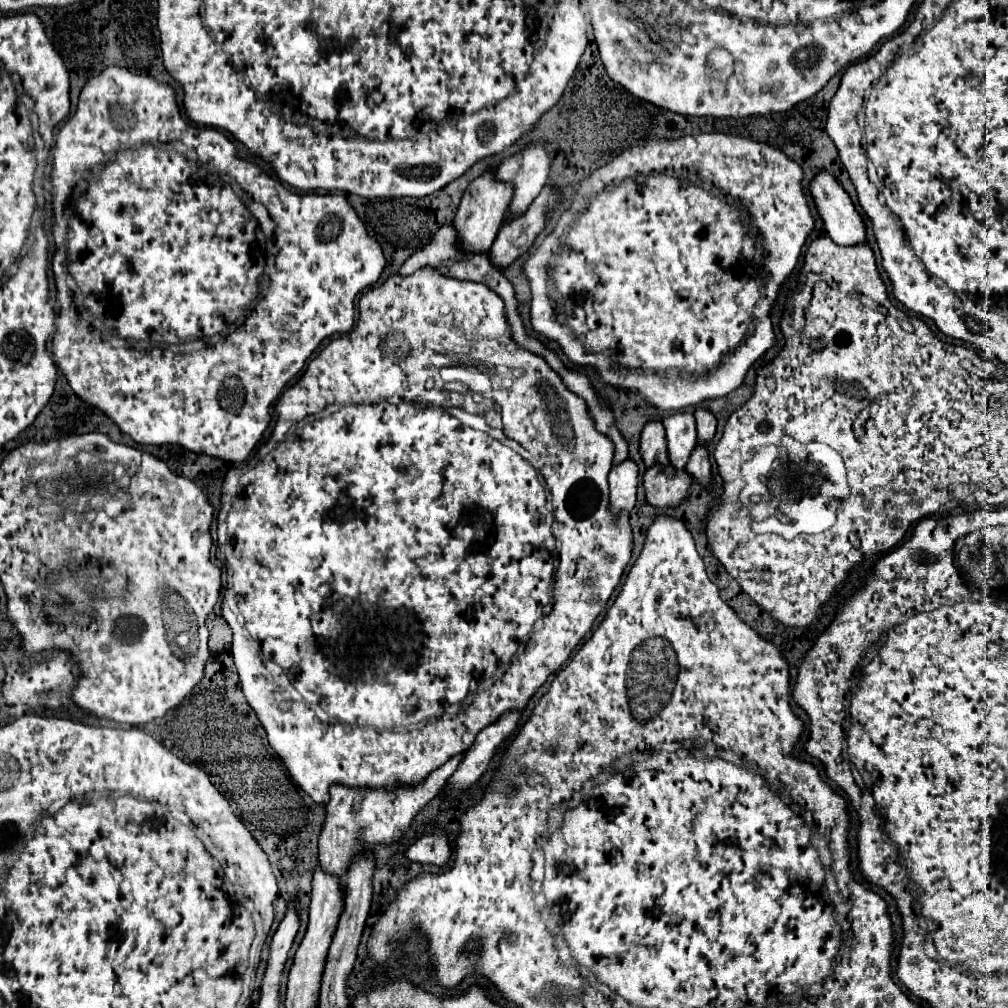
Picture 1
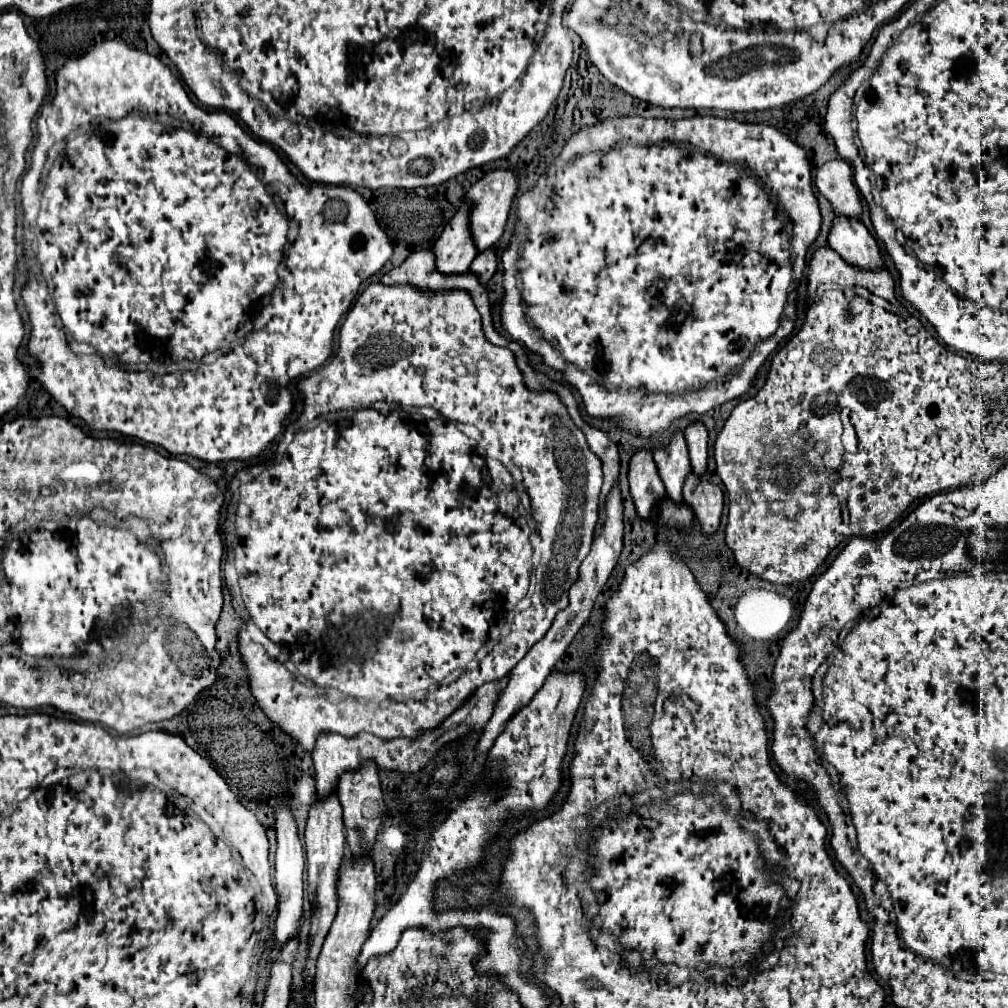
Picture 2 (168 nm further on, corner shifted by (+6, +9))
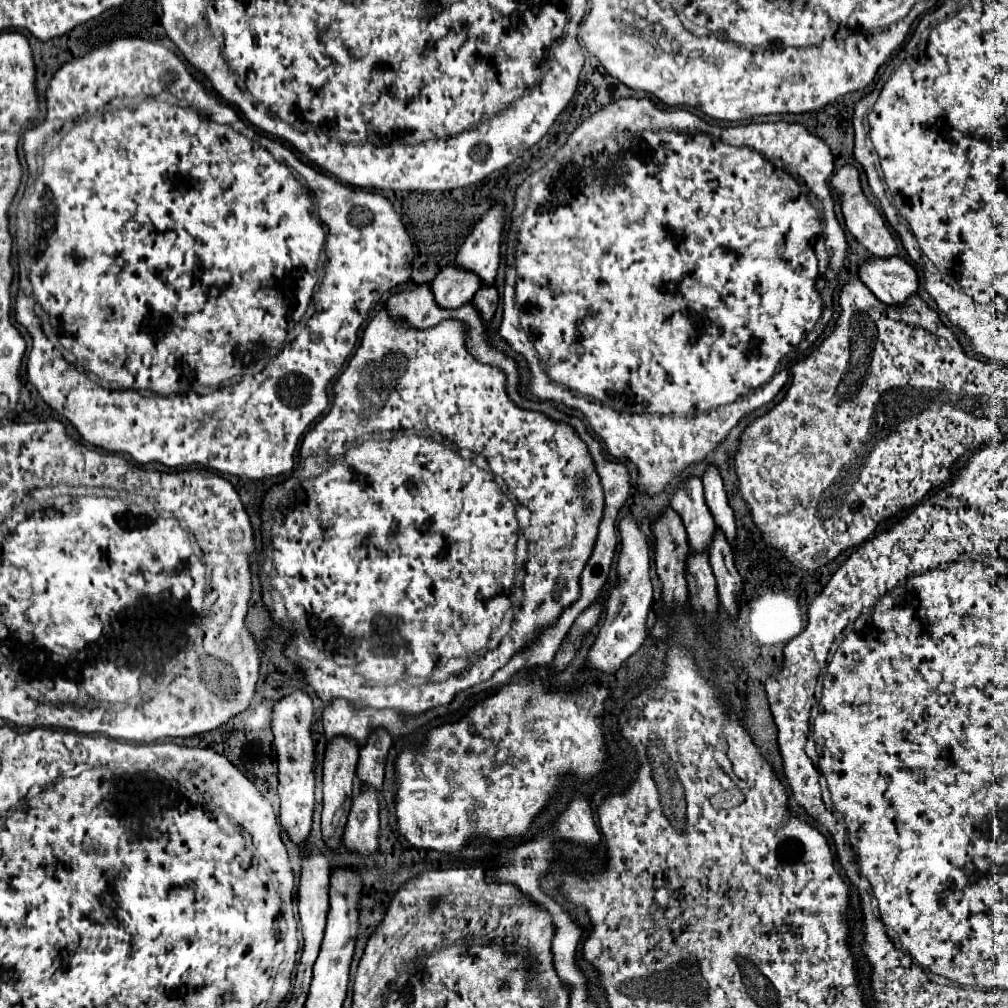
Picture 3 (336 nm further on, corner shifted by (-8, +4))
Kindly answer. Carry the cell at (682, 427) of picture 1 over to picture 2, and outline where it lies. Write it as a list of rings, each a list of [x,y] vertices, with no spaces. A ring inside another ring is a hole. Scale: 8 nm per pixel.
[[[676,433],[666,447],[658,447],[654,451],[654,463],[658,475],[666,487],[668,499],[674,503],[682,503],[682,487],[690,473],[688,447],[682,433]]]

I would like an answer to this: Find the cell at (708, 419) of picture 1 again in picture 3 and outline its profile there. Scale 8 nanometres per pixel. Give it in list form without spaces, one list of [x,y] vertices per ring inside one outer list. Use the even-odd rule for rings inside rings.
[[[714,464],[706,466],[702,482],[704,482],[704,498],[706,498],[706,504],[708,504],[710,512],[716,520],[718,528],[722,528],[728,542],[734,546],[734,538],[736,538],[734,514],[732,514],[732,508],[728,506],[728,500],[726,500],[726,490],[724,490],[724,484],[722,484],[722,476],[720,476],[720,472]]]

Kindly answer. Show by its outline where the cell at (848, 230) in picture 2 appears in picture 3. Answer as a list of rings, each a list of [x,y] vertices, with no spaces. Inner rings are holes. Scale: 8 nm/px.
[[[870,256],[866,262],[860,264],[858,276],[876,294],[876,298],[880,298],[884,304],[900,304],[908,296],[916,294],[916,290],[918,290],[918,274],[916,274],[916,270],[906,260],[902,260],[900,256],[888,256],[888,258]]]

